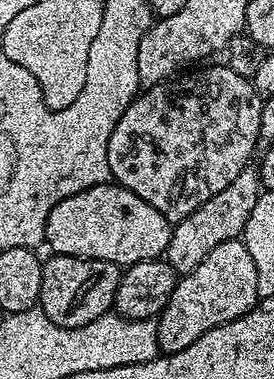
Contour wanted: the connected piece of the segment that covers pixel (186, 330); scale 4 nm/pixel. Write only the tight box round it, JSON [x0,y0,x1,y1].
[157,240,258,354]

